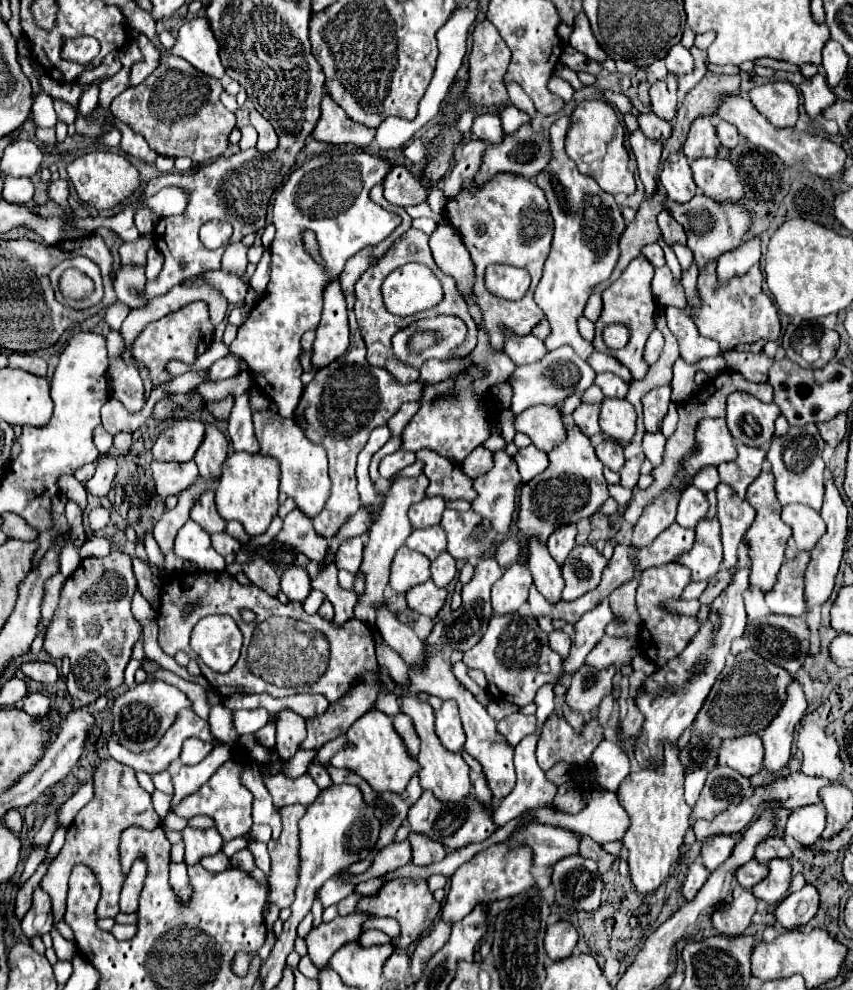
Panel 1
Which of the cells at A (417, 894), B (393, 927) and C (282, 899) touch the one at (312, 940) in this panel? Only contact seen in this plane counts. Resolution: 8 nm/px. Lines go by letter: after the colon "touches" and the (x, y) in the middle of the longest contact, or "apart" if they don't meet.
A: touches (363, 912)
B: touches (363, 922)
C: apart

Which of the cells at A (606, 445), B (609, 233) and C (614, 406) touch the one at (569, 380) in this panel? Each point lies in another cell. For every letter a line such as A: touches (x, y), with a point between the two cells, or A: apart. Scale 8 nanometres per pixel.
A: apart
B: touches (572, 348)
C: apart

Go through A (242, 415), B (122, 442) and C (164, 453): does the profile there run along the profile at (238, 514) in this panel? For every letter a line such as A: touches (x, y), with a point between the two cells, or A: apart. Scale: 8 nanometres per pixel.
A: touches (245, 451)
B: apart
C: apart

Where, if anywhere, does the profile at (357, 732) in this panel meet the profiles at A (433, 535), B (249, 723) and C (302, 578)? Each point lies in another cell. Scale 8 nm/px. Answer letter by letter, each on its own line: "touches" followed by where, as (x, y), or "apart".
A: apart
B: apart
C: apart

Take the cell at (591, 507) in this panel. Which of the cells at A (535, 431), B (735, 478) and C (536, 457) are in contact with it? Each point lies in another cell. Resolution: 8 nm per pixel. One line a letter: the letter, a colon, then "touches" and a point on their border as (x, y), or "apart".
A: touches (564, 436)
B: apart
C: touches (542, 471)

